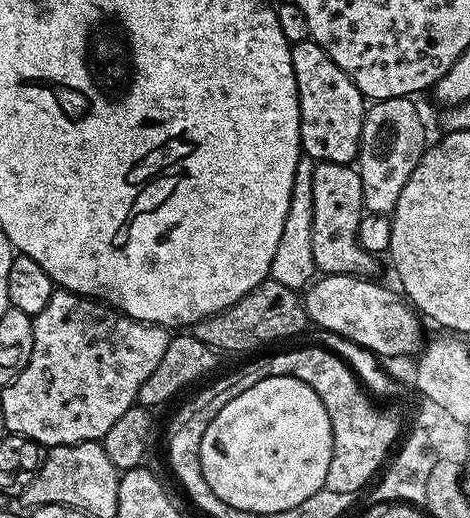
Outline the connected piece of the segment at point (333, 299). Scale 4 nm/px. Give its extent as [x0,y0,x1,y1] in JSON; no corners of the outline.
[303,275,424,358]

